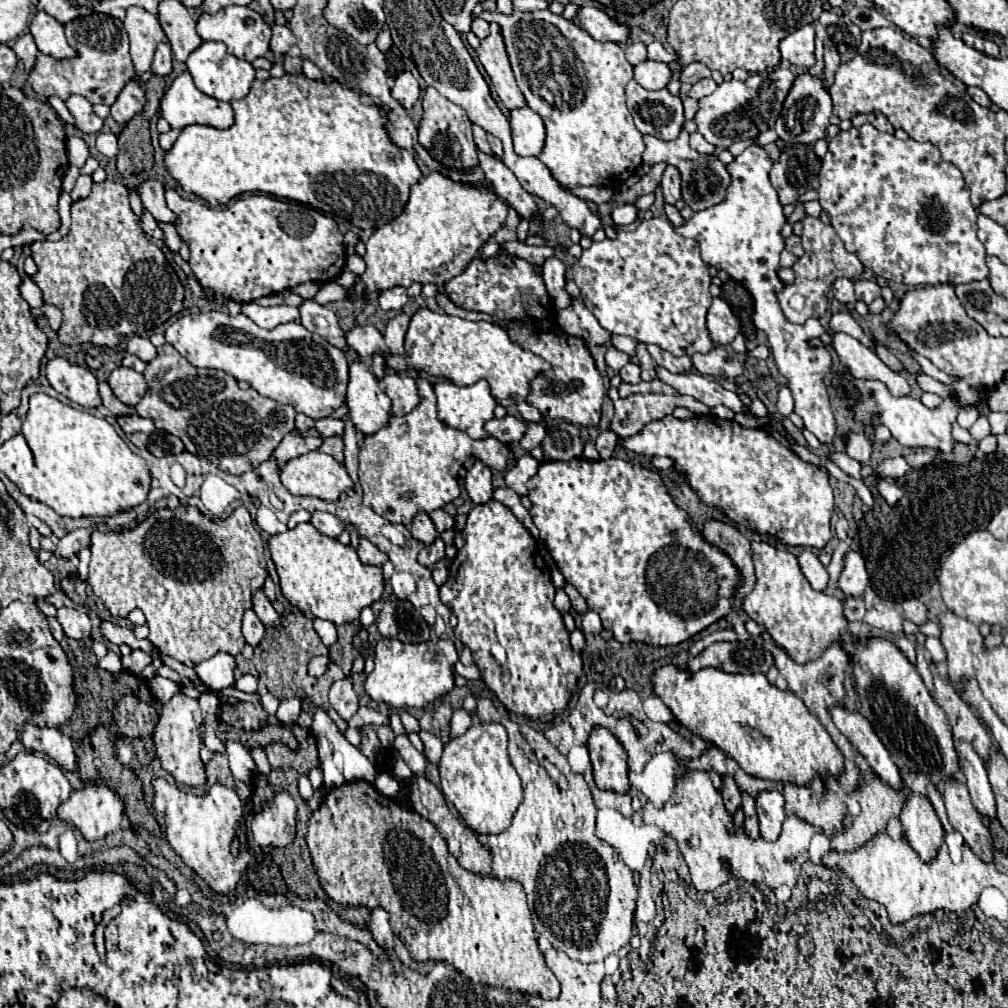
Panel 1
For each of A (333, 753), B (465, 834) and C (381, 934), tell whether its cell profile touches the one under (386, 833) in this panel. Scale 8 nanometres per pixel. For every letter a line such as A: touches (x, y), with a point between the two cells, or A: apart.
A: touches (349, 782)
B: touches (447, 844)
C: touches (389, 918)

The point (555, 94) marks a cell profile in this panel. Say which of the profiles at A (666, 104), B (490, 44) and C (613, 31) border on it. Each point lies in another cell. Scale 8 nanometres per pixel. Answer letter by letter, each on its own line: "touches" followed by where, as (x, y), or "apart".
A: touches (629, 110)
B: touches (509, 61)
C: touches (591, 36)

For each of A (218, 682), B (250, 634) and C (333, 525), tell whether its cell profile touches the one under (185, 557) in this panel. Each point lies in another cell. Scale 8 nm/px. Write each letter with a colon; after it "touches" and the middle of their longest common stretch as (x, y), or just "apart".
A: touches (213, 655)
B: touches (241, 625)
C: apart

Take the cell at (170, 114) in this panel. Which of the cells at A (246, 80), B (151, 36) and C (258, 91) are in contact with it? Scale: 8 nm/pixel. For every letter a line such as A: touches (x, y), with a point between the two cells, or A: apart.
A: touches (203, 91)
B: apart
C: touches (212, 125)

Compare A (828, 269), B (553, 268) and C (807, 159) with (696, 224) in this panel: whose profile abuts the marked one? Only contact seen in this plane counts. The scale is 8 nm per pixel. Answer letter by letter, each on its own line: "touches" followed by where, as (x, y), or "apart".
A: touches (785, 316)
B: apart
C: touches (773, 186)

